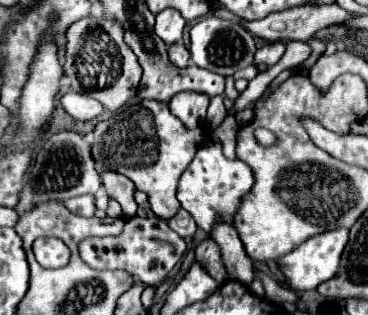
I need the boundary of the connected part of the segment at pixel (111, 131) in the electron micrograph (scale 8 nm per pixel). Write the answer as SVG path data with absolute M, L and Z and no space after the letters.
M140 101L126 107L122 113L110 117L100 135L100 153L104 161L110 161L110 169L126 175L138 191L148 195L150 209L160 219L170 219L178 213L180 203L176 199L176 185L186 165L194 159L194 153L209 137L202 127L188 129L178 117L168 111L166 103Z

